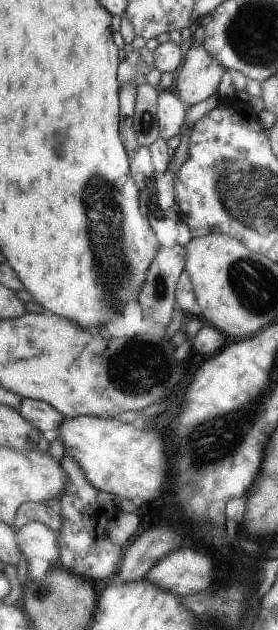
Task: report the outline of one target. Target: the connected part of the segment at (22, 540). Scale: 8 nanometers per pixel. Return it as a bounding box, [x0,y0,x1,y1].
[17,520,60,566]

